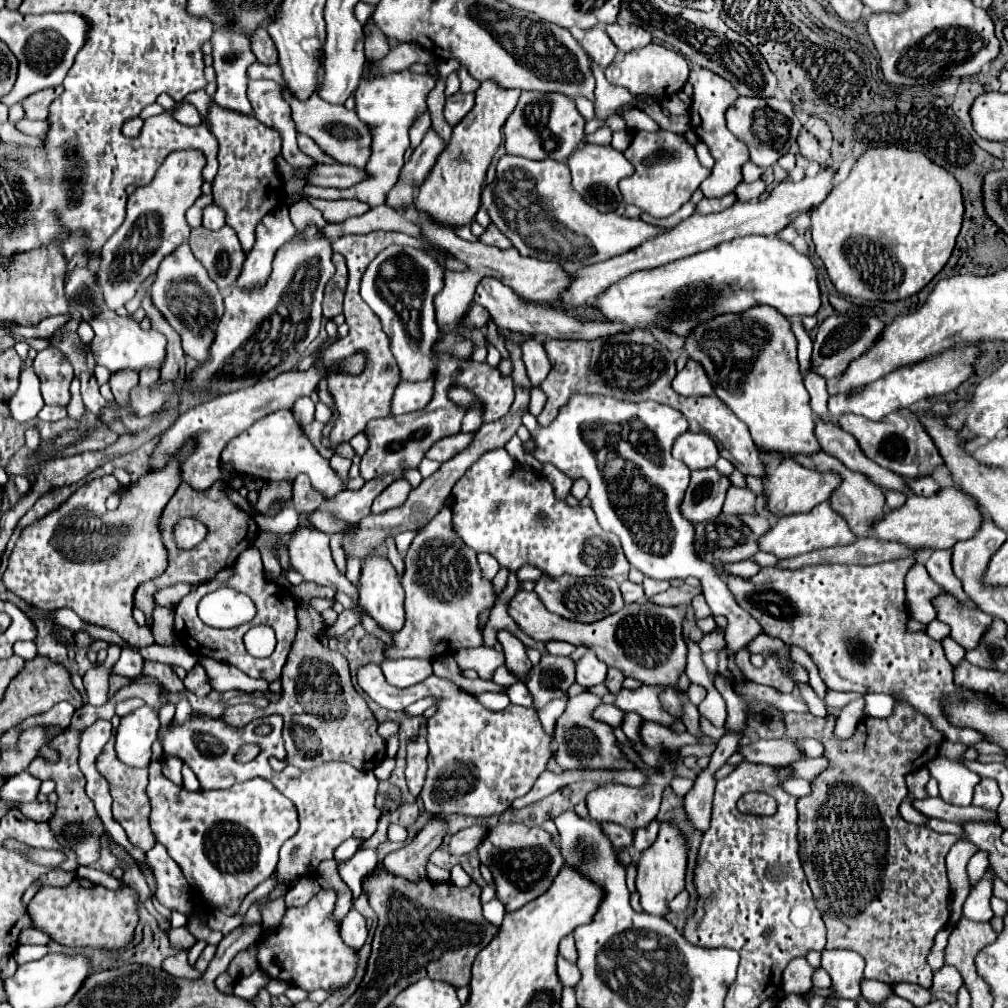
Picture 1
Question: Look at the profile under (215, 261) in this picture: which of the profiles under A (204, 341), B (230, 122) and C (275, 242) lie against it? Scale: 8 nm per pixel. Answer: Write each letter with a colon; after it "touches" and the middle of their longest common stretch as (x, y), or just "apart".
A: touches (203, 267)
B: touches (237, 237)
C: touches (241, 269)

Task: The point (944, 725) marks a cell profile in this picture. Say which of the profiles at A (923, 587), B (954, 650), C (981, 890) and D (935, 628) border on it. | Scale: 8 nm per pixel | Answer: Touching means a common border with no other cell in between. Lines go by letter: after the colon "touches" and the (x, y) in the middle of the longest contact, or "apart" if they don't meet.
A: touches (904, 591)
B: touches (945, 655)
C: apart
D: touches (931, 637)

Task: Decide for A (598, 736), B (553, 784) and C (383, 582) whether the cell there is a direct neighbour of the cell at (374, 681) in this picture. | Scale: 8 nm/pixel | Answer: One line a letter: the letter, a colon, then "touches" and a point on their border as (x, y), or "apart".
A: touches (552, 747)
B: touches (529, 790)
C: apart

